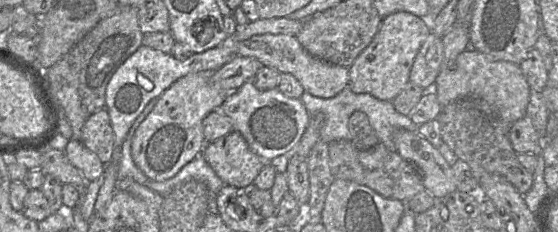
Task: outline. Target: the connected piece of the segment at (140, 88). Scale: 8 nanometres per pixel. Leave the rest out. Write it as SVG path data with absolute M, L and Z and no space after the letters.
M287 17L273 19L258 19L245 25L238 25L236 31L220 42L216 47L202 53L192 53L186 60L178 60L172 54L141 45L115 71L109 80L105 92L105 108L107 109L114 132L113 161L106 165L101 178L101 187L95 203L95 214L104 210L110 203L117 183L118 162L120 150L130 127L153 98L159 98L176 80L198 71L216 71L238 55L240 42L255 35L286 34L297 37L306 21L291 20Z

